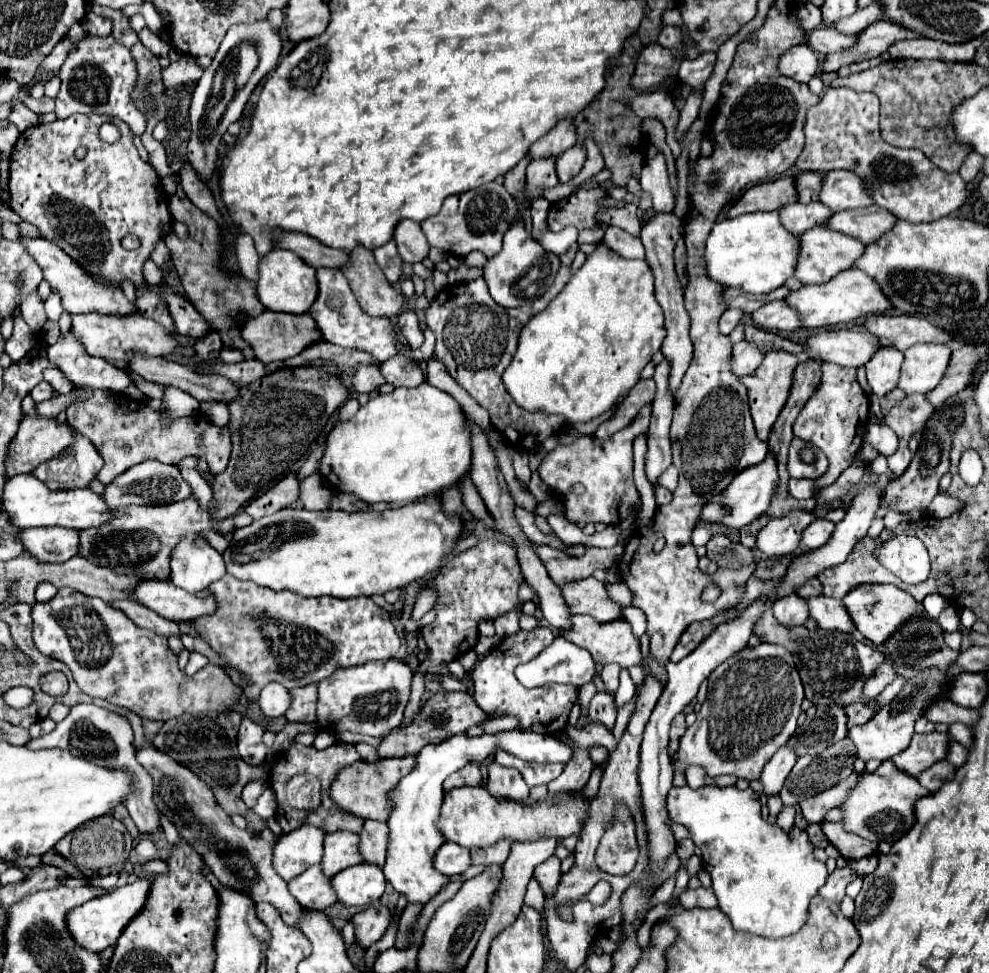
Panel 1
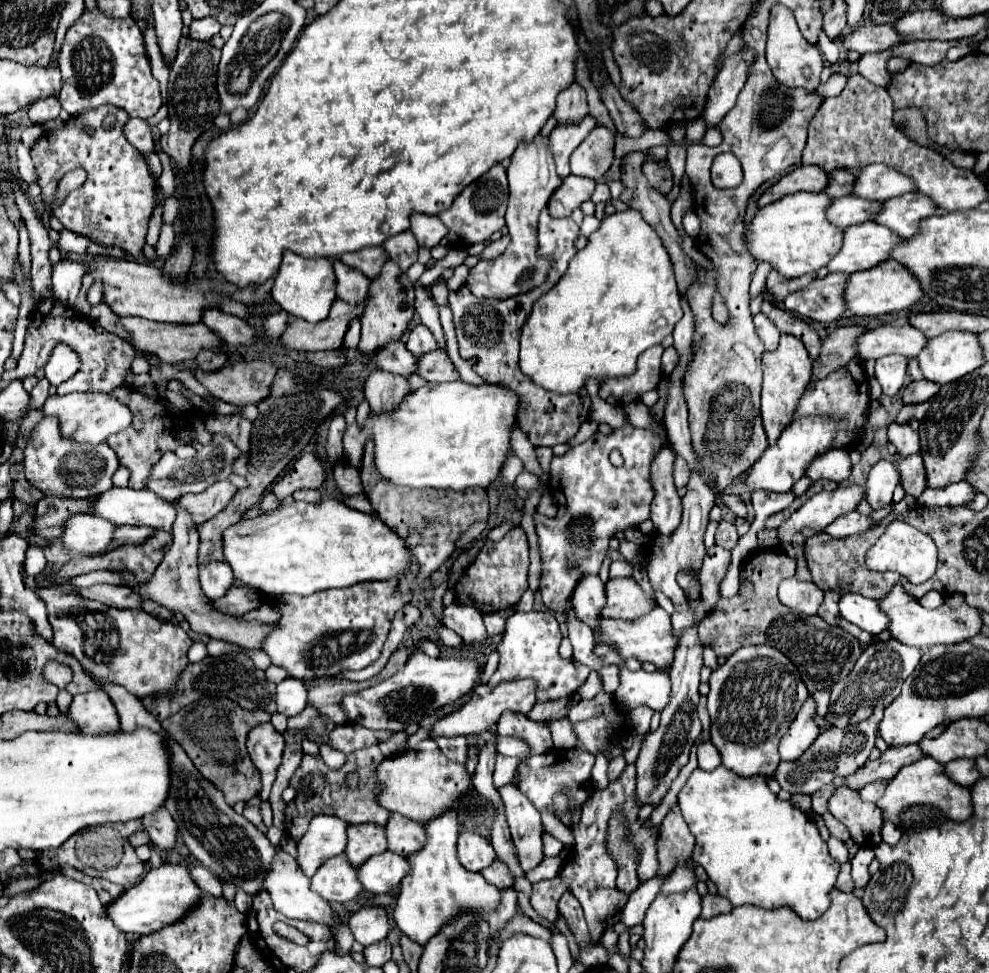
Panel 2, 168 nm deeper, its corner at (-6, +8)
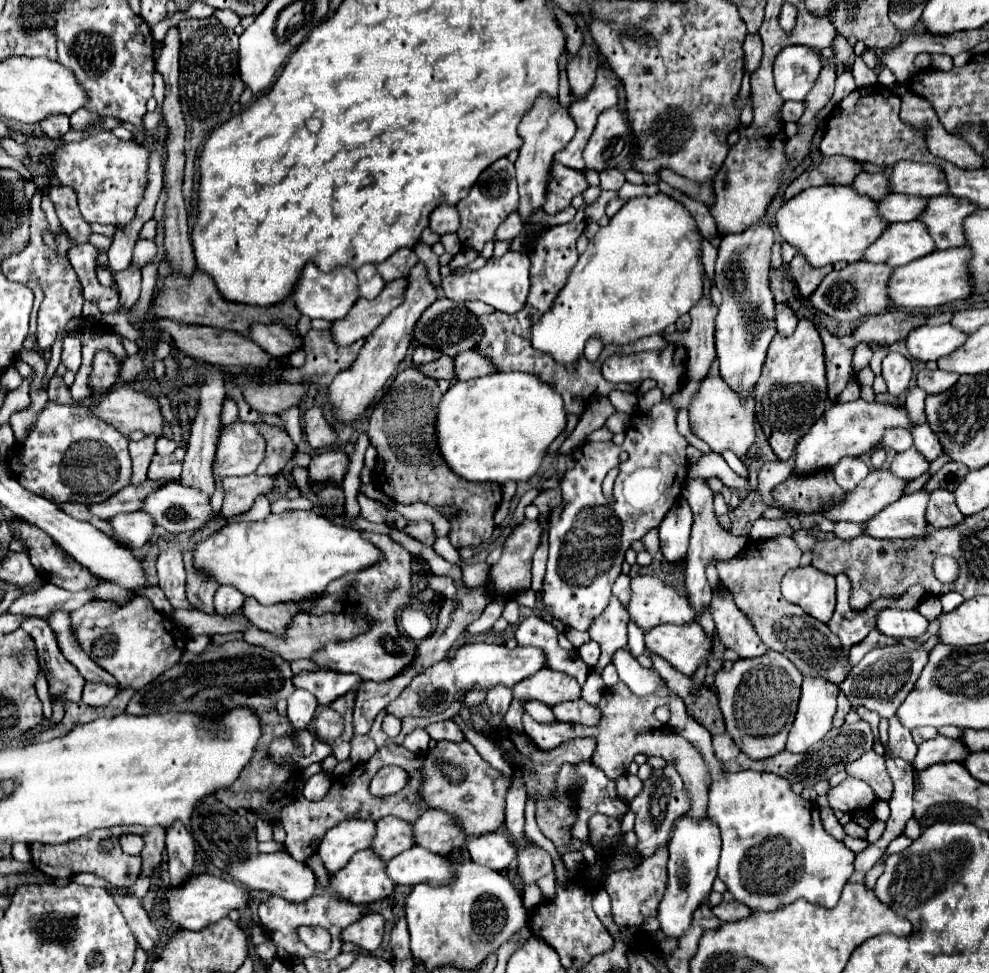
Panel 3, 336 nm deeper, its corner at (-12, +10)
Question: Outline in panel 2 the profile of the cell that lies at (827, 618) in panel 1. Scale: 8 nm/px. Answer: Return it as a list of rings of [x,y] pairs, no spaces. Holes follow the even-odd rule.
[[[846,594],[846,596],[842,596],[838,606],[840,606],[842,618],[846,618],[848,622],[860,626],[862,630],[866,630],[874,636],[888,630],[888,626],[890,626],[890,618],[880,608],[880,604],[864,598],[862,594]]]

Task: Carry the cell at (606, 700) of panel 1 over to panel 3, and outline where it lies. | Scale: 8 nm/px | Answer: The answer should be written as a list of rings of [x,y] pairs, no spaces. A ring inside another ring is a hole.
[[[572,700],[562,702],[552,708],[556,720],[560,722],[578,722],[578,724],[598,724],[600,722],[600,708],[598,704],[590,704],[586,700]]]

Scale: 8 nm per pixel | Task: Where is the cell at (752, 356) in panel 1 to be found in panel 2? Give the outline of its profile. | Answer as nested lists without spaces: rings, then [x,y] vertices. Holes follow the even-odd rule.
[[[758,312],[758,314],[754,316],[754,324],[756,324],[758,336],[760,336],[760,340],[764,342],[766,350],[776,350],[776,348],[778,348],[778,340],[780,340],[780,330],[772,324],[772,320],[768,320],[766,314]]]

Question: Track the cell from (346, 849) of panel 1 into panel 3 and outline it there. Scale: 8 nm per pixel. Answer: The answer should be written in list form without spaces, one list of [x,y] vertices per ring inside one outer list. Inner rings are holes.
[[[386,816],[376,820],[376,836],[372,838],[370,850],[380,856],[380,860],[390,860],[396,854],[414,846],[412,826],[394,816]]]

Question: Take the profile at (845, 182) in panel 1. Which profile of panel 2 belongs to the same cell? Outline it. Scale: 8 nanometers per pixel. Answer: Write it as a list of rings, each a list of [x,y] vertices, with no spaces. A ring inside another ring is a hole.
[[[870,164],[858,172],[852,194],[860,198],[884,202],[884,200],[914,192],[914,188],[916,184],[910,176],[886,164]]]

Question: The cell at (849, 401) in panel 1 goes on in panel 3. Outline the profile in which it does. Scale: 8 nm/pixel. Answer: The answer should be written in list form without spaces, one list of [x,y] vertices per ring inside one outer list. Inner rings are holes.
[[[852,378],[848,382],[848,386],[838,394],[836,402],[852,402],[852,400],[858,400],[860,398],[860,384],[856,378]]]

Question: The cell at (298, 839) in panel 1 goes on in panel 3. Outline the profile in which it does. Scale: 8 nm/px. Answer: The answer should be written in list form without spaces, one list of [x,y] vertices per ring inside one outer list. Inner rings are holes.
[[[342,820],[324,834],[324,840],[318,846],[318,856],[324,862],[326,870],[332,874],[346,866],[354,852],[368,848],[372,836],[372,820]]]

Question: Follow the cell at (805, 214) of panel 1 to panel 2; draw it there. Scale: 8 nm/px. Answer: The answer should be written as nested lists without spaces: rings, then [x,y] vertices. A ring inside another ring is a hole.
[[[846,196],[846,198],[836,198],[830,204],[830,210],[826,210],[830,222],[836,226],[854,226],[854,224],[864,224],[868,220],[874,220],[874,216],[882,210],[882,202],[876,200],[866,200],[858,196]]]

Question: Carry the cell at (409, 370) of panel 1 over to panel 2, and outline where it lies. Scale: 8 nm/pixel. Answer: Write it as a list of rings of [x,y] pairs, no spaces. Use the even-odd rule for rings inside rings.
[[[434,350],[430,354],[420,356],[418,374],[428,382],[454,382],[460,380],[460,374],[452,360],[448,358],[446,350]]]

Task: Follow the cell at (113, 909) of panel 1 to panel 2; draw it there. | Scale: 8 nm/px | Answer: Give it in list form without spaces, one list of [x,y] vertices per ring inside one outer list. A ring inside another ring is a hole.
[[[164,862],[160,868],[152,868],[140,884],[128,888],[116,902],[106,906],[106,916],[124,932],[134,934],[152,934],[182,920],[190,910],[194,910],[200,902],[202,890],[192,880],[186,866]]]

